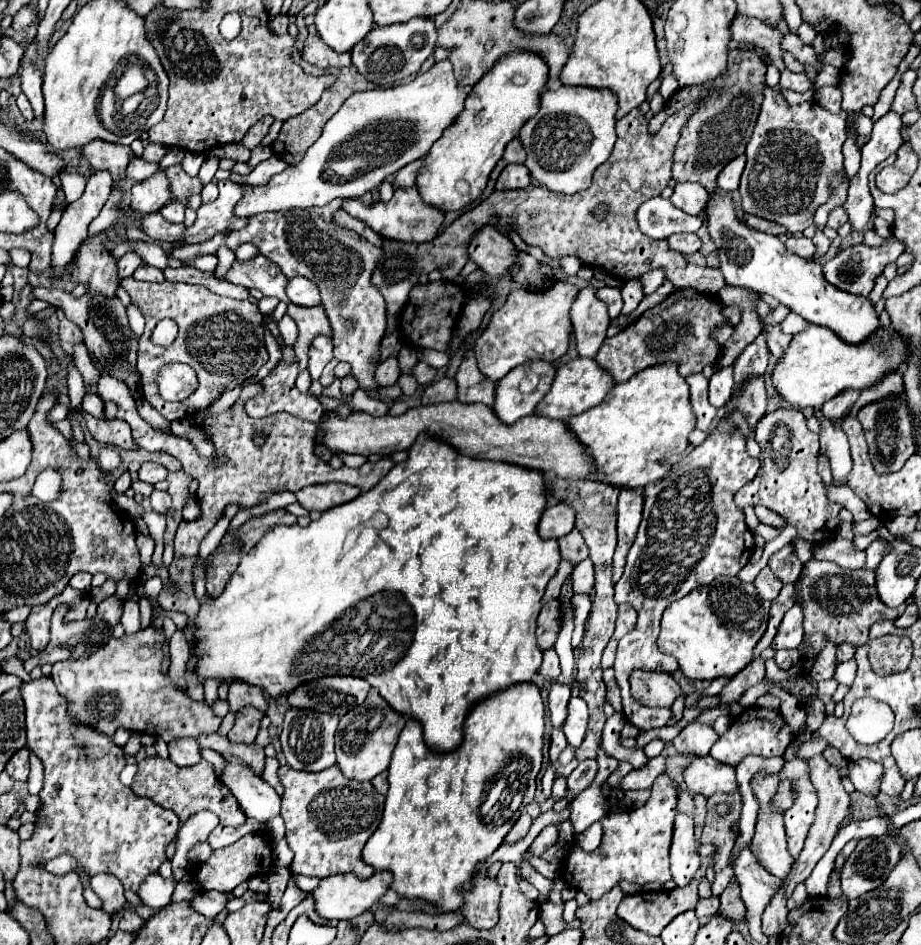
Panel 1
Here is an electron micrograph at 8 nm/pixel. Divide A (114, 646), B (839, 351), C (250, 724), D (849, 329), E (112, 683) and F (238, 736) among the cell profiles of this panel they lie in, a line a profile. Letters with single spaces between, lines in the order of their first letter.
A E
B
C F
D

